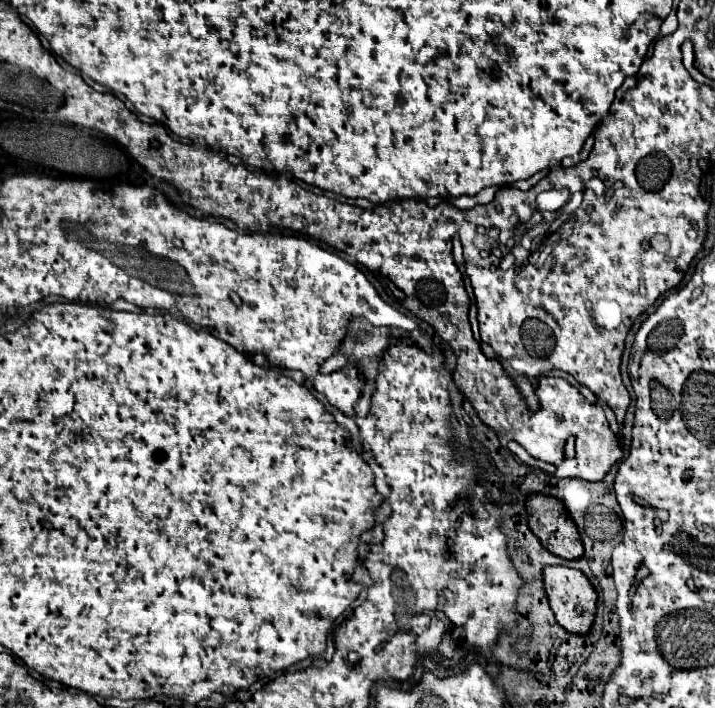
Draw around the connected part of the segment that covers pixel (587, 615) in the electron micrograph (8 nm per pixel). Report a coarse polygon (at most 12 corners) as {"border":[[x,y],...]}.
{"border":[[547,566],[545,592],[559,626],[585,636],[597,592],[575,568]]}

